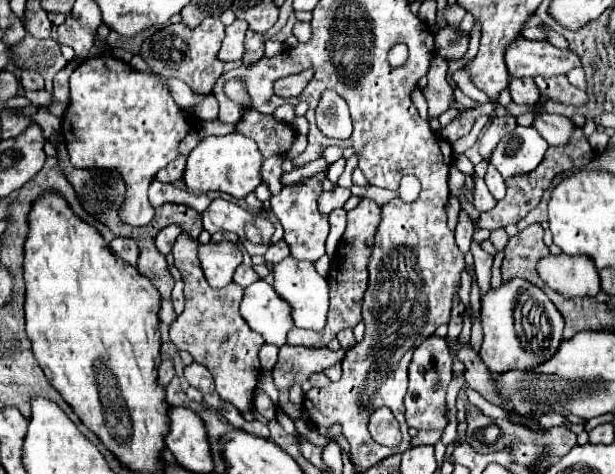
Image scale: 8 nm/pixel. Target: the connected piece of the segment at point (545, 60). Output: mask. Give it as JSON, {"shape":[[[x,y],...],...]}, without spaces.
{"shape":[[[517,38],[513,44],[509,44],[505,52],[505,62],[513,78],[549,78],[557,74],[567,74],[571,68],[581,66],[581,60],[575,52],[555,48],[547,40],[531,42],[525,38]]]}

